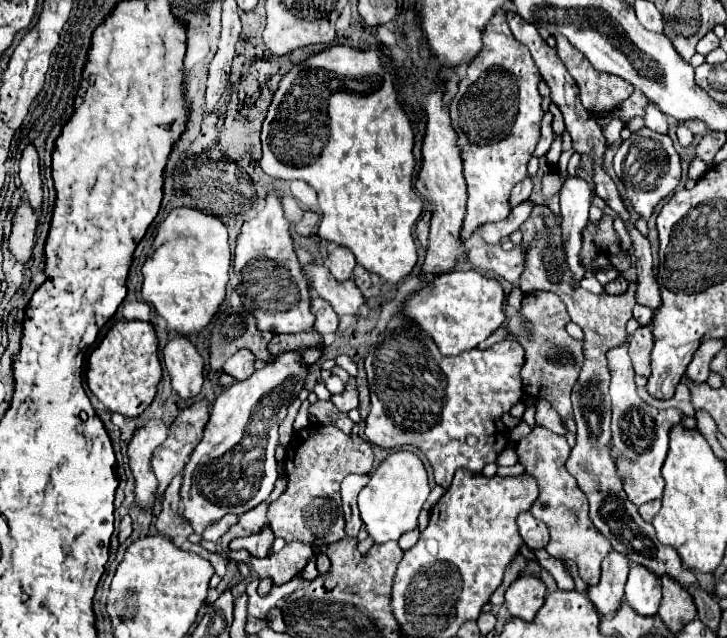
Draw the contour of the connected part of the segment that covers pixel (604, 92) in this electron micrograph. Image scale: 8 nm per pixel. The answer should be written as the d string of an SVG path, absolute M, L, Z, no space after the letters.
M555 35L555 39L557 53L571 77L577 81L579 99L587 111L591 111L593 115L611 113L633 93L631 83L619 79L617 75L599 73L579 49L571 47L571 43L563 39L563 35Z

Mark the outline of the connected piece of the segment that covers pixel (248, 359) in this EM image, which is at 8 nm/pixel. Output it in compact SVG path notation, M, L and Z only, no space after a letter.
M239 349L233 357L229 357L225 361L223 371L233 375L237 381L243 381L243 379L247 379L255 371L253 363L255 363L255 355L249 349Z

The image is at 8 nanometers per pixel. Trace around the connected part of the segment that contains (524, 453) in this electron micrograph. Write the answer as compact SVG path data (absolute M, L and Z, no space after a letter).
M535 425L535 429L523 437L517 443L517 455L519 461L525 465L525 471L529 475L535 475L539 483L539 499L531 507L531 515L543 523L549 525L551 541L545 547L545 551L553 557L569 557L577 563L579 575L587 585L599 583L601 575L601 561L611 551L611 543L607 537L599 533L599 529L589 519L589 505L583 491L579 491L575 477L571 477L565 469L565 461L569 457L571 449L563 435L557 435L541 425Z

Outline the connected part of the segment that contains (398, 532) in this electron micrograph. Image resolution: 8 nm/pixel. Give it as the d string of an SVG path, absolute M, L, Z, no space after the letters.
M395 451L391 453L371 475L371 481L359 493L359 511L361 521L367 533L375 543L397 541L403 533L417 529L419 511L429 497L429 481L427 471L419 457L411 451Z

